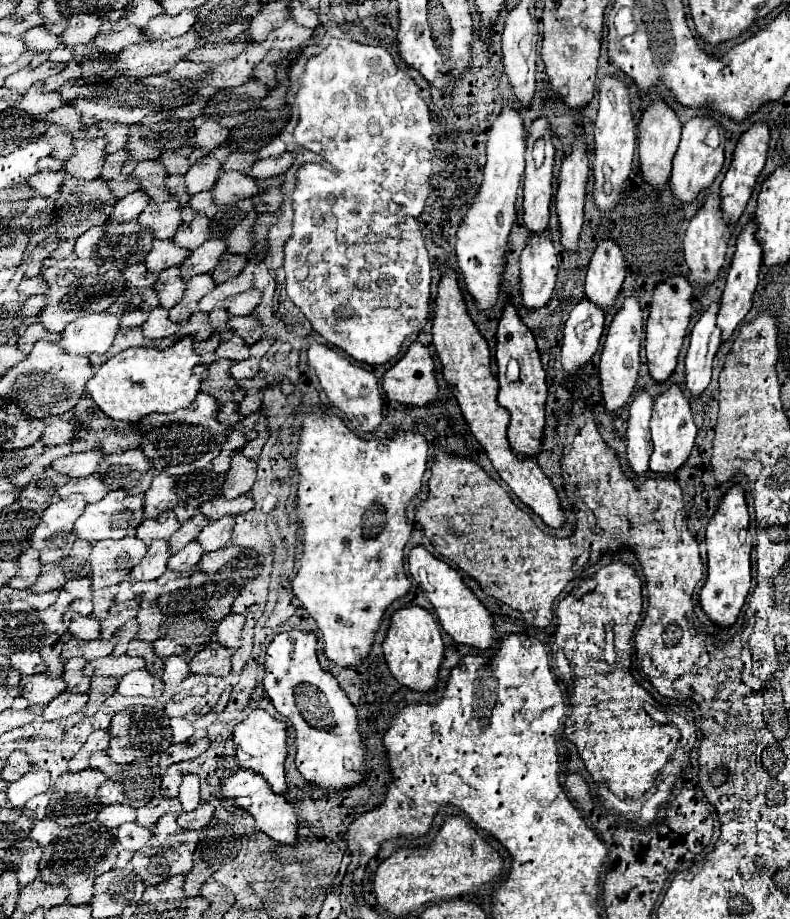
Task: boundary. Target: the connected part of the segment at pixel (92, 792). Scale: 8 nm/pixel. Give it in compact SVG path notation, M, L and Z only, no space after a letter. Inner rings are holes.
M92 767L80 773L62 775L50 795L46 819L54 819L56 823L92 819L102 807L96 793L104 781L108 781L108 775Z

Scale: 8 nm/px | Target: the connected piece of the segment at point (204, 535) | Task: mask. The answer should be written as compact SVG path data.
M222 517L222 519L206 525L206 529L200 531L196 541L202 545L204 551L216 551L216 549L228 545L232 527L234 527L234 519L232 517Z

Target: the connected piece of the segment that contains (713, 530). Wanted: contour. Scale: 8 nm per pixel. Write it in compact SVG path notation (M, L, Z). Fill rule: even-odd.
M732 485L720 499L716 513L712 515L706 527L706 545L708 545L708 577L700 591L700 605L710 615L710 619L722 627L728 627L736 621L746 595L750 591L750 549L752 535L748 531L750 515L748 503L742 485Z

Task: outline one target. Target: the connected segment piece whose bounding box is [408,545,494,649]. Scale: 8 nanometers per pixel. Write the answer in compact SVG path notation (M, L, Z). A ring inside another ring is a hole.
M424 545L412 547L412 551L408 555L408 563L410 574L426 597L430 599L430 603L436 611L436 617L446 633L456 643L464 643L464 645L478 647L478 649L492 647L492 641L494 641L492 615L484 609L484 605L476 599L476 595L466 587L460 573L456 569L452 569L448 563L444 563L442 559L434 557Z

